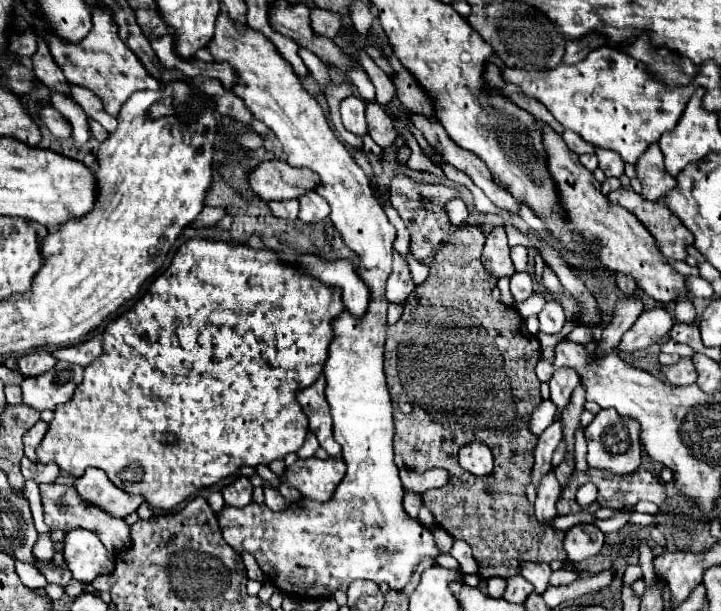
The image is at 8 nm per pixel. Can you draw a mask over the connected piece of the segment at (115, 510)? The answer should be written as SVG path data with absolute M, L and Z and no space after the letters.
M86 468L86 472L72 484L86 504L94 504L96 508L102 508L102 512L110 512L118 518L134 512L144 502L142 496L130 496L110 484L108 476L98 468Z

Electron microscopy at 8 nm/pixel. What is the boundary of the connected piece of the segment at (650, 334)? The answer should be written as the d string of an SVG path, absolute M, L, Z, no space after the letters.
M656 306L652 310L646 310L634 322L634 326L622 336L618 350L622 350L622 352L644 350L650 344L664 338L670 332L670 328L674 326L674 322L676 322L674 316L664 306Z

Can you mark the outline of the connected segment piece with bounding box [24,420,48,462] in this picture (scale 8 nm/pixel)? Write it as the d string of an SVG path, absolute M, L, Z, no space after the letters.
M40 420L24 434L24 452L32 462L36 462L36 448L42 442L46 432L48 432L48 424L44 420Z

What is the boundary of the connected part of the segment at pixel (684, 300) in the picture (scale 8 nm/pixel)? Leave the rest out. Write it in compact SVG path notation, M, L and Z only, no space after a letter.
M680 294L680 296L676 298L674 316L676 316L680 322L694 322L694 320L696 320L694 306L692 306L692 302L690 302L690 298L688 298L686 294Z

